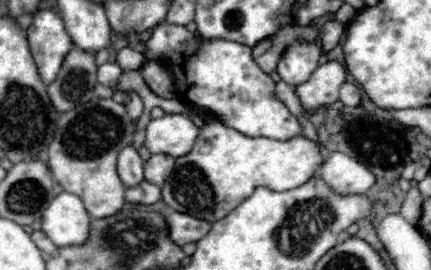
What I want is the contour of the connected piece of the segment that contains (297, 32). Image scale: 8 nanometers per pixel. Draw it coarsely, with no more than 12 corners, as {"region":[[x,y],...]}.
{"region":[[282,26],[252,48],[256,64],[270,74],[280,54],[298,38],[314,42],[316,26]]}

